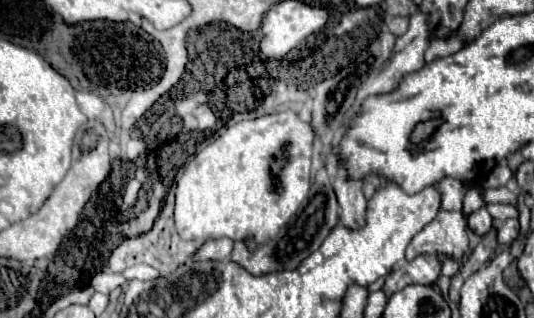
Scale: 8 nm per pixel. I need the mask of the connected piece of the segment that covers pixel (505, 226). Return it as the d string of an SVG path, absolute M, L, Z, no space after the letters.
M508 219L498 229L498 243L512 243L518 237L518 219Z

